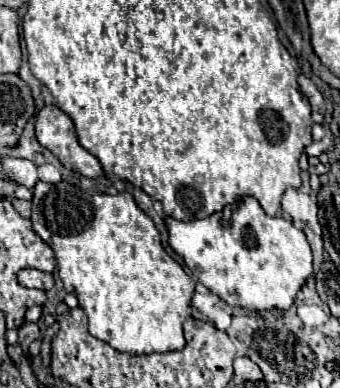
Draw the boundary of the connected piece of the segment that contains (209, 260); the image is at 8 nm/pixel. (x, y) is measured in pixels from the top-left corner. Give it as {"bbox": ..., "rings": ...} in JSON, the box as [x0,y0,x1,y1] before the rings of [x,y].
{"bbox":[166,196,312,310],"rings":[[[252,196],[242,198],[240,202],[226,206],[222,212],[214,212],[208,218],[180,222],[174,218],[166,220],[170,232],[170,246],[176,254],[180,254],[190,268],[192,276],[202,282],[210,292],[214,292],[220,300],[236,308],[248,310],[288,310],[294,304],[298,290],[312,278],[312,250],[302,230],[294,228],[292,222],[282,216],[268,216],[260,202]]]}

